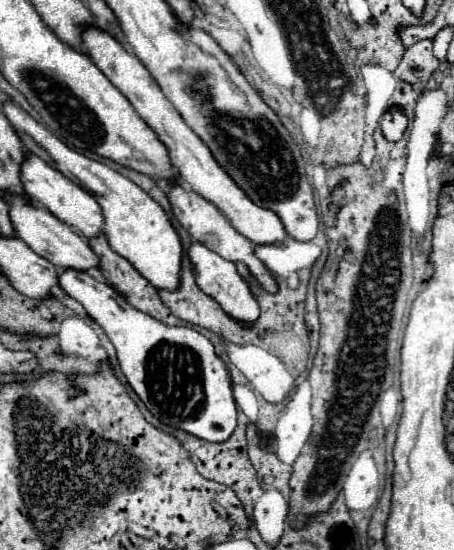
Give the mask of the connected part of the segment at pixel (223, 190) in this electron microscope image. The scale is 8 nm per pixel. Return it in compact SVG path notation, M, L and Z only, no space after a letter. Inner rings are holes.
M86 28L82 34L84 48L90 54L92 62L102 70L102 74L130 100L134 110L144 118L144 122L158 134L158 138L166 144L172 164L176 166L176 172L184 182L188 182L188 188L198 192L202 198L212 202L228 220L230 224L246 236L252 244L266 246L266 244L282 244L288 240L288 232L284 230L282 220L276 212L268 208L256 206L248 194L226 174L226 170L214 160L210 148L202 142L202 138L182 120L182 116L170 106L168 98L162 94L162 90L152 82L152 76L148 74L146 66L130 54L112 34L102 32L98 28Z

